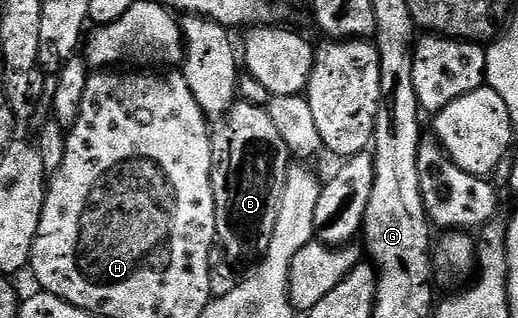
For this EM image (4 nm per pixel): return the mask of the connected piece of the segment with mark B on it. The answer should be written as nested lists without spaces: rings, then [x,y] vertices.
[[[235,101],[219,126],[222,127],[219,130],[217,127],[212,134],[212,196],[216,204],[217,241],[232,261],[254,264],[265,254],[272,231],[276,229],[292,155],[266,107]]]

